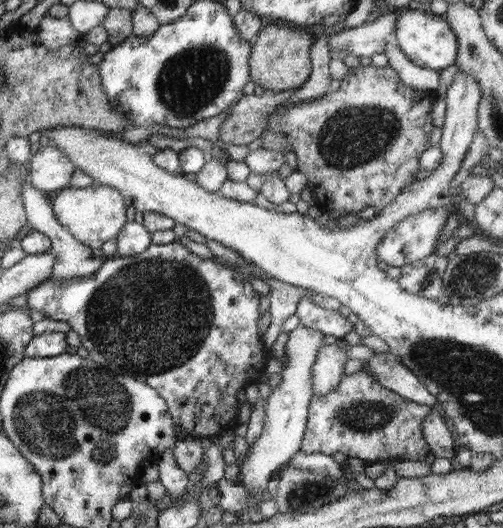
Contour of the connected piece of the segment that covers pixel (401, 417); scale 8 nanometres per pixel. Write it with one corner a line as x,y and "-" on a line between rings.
361,370
343,375
341,383
327,395
314,395
308,406
308,424
301,451
327,456
342,452
359,458
366,465
393,461
425,461
430,453
423,438
422,422
433,412
432,406
413,403
399,393
384,388

